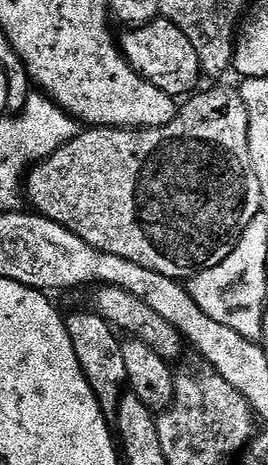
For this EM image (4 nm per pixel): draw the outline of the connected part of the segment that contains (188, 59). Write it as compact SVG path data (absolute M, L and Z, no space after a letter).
M157 16L149 25L138 25L119 34L118 44L128 65L138 75L154 83L154 87L166 91L166 95L183 98L191 94L197 88L195 85L202 81L200 60L194 45L190 39L186 39L186 35L182 35L182 31L178 31L178 27L174 27L174 23L162 16Z

